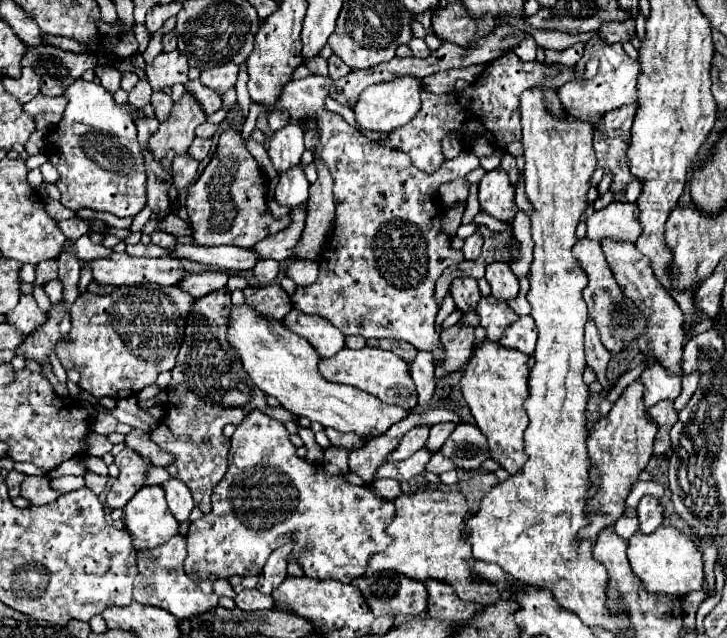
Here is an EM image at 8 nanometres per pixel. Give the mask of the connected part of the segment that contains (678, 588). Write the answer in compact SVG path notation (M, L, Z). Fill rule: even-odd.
M658 527L654 533L646 535L636 531L628 541L628 561L632 571L644 581L646 589L652 593L670 593L676 597L684 597L692 591L702 589L702 553L692 543L692 539L680 533L676 527Z

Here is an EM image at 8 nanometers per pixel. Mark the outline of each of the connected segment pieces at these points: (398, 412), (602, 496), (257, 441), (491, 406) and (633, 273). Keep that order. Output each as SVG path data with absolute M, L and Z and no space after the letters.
M246 303L232 307L228 341L240 355L246 373L260 391L276 397L286 411L298 417L308 417L322 427L332 427L342 433L352 431L360 439L372 439L384 435L394 423L408 415L406 409L400 409L398 405L382 405L376 397L370 397L356 387L326 381L318 371L322 357L312 349L312 345L308 345L308 341L304 341L304 337L288 331L282 321L270 321L256 315Z
M640 381L630 383L624 389L622 397L614 403L608 417L604 417L600 423L596 423L590 431L588 455L594 463L594 467L590 469L590 479L592 479L592 483L598 485L600 491L596 497L588 499L590 525L582 529L580 537L590 539L592 543L596 543L596 535L600 529L614 525L616 519L624 513L626 497L652 457L652 443L654 443L654 435L658 429L646 417L646 407L642 403L642 389L644 387Z
M252 411L246 421L236 427L228 455L228 471L212 493L212 511L190 525L184 571L192 579L208 581L218 577L230 579L232 575L260 575L262 565L276 547L294 543L287 562L297 562L304 569L304 575L352 583L366 573L370 557L392 543L392 537L386 535L386 527L394 515L394 501L380 499L366 487L356 487L342 475L328 475L322 465L312 465L306 459L296 457L296 447L292 445L284 423L278 423L260 411Z
M480 341L474 345L474 353L470 361L464 367L464 375L460 379L460 389L464 395L464 401L470 407L472 417L476 419L478 429L486 435L490 445L490 455L504 467L510 475L516 475L528 455L524 453L522 435L528 427L528 415L524 409L524 399L528 395L528 355L500 347L494 341Z
M604 239L604 241L600 241L600 245L602 245L606 261L608 261L618 285L622 287L624 295L630 297L636 303L636 307L640 307L644 311L644 315L648 317L648 329L642 335L642 339L638 341L640 351L646 353L646 355L658 357L660 365L664 365L670 373L682 375L680 363L682 363L682 347L684 347L684 329L682 329L684 317L682 317L680 307L670 297L670 293L656 281L648 257L644 257L634 247L634 243Z

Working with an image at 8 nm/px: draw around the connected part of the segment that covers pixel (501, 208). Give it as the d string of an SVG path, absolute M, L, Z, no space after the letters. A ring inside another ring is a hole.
M504 169L484 173L480 181L478 197L482 211L496 217L498 221L510 223L518 213L518 207L514 203L514 187L510 183L508 173L504 173Z

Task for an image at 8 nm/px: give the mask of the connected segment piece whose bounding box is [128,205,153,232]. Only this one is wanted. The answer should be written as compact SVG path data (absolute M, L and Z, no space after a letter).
M146 205L146 207L134 217L134 221L128 230L131 232L141 231L143 226L151 219L152 213L150 207Z

